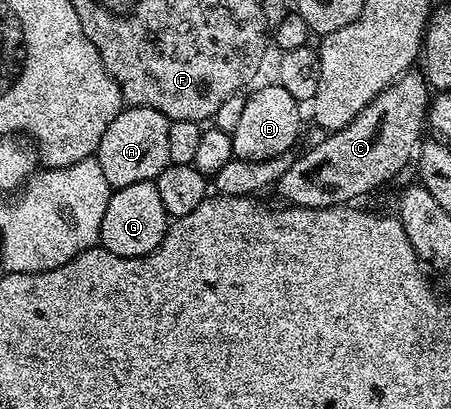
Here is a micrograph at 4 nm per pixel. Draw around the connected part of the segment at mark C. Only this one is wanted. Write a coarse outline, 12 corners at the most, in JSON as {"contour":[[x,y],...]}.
{"contour":[[401,75],[274,191],[338,207],[413,162],[430,88]]}

